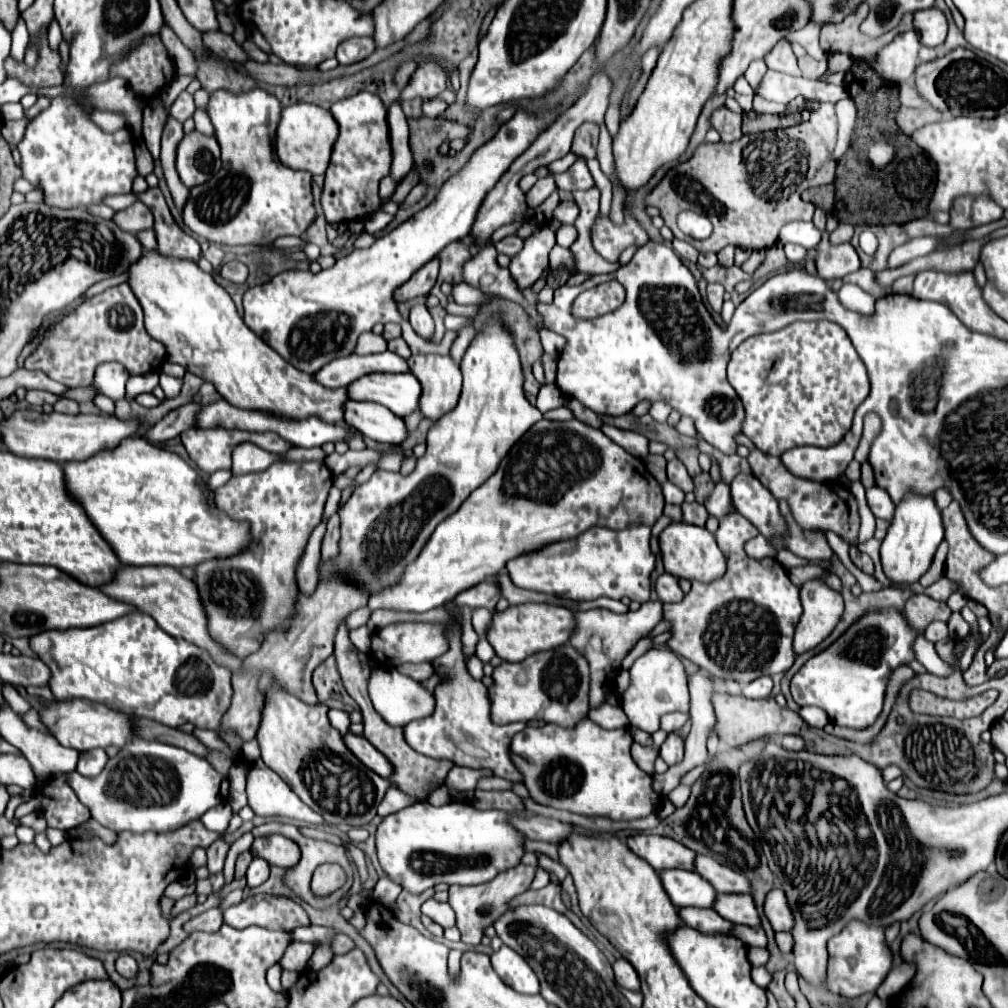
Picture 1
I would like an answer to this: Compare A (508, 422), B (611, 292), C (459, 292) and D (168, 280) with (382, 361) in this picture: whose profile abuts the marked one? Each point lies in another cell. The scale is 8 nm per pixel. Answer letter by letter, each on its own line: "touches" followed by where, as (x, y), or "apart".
A: apart
B: apart
C: apart
D: touches (325, 385)

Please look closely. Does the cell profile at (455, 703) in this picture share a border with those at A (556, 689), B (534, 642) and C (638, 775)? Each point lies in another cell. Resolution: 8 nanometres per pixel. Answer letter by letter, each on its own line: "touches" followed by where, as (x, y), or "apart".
A: touches (491, 717)
B: apart
C: touches (510, 754)

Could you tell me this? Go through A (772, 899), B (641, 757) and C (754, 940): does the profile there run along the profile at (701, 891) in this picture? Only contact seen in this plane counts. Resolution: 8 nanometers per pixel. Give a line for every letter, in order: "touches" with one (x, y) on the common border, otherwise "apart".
A: apart
B: apart
C: apart

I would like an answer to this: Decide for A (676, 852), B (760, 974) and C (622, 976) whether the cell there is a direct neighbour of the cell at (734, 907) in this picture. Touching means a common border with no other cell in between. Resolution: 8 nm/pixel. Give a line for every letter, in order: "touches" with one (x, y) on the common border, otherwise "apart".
A: apart
B: apart
C: apart

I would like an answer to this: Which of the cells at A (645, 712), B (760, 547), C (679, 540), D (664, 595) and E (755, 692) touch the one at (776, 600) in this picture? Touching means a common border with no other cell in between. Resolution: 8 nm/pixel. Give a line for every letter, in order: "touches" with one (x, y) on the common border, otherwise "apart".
A: touches (675, 652)
B: touches (748, 553)
C: touches (726, 564)
D: touches (674, 602)
E: touches (756, 678)

